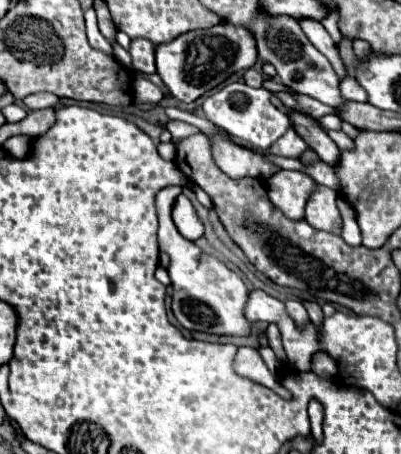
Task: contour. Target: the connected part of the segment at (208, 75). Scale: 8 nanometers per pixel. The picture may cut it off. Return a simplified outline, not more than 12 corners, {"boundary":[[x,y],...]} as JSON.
{"boundary":[[229,23],[155,47],[171,95],[191,103],[251,69],[249,31]]}

